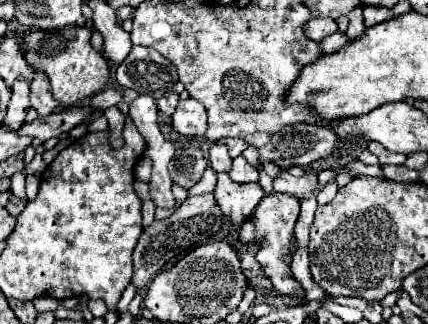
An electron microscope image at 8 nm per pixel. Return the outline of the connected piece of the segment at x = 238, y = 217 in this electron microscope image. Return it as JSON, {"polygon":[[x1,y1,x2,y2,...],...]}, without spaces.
{"polygon":[[218,173,216,183,216,203,222,209,222,213,230,219,234,229,238,229,250,213,254,213,254,207,264,197,264,189,258,183,234,183,228,173]]}

